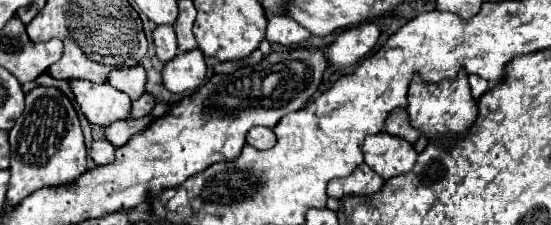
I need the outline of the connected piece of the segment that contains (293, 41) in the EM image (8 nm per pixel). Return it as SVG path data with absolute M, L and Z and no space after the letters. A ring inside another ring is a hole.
M273 16L273 18L269 18L265 38L269 42L295 48L295 46L301 46L309 36L311 36L311 32L307 32L307 28L297 24L293 18L289 18L289 16Z

